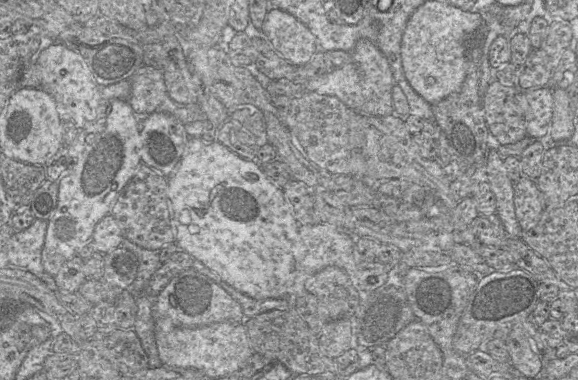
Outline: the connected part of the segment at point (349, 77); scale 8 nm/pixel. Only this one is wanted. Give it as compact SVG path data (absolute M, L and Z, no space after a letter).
M360 39L351 51L352 62L319 77L297 81L308 92L338 98L348 108L362 115L388 116L394 113L392 90L395 85L388 60L378 47L368 39Z

